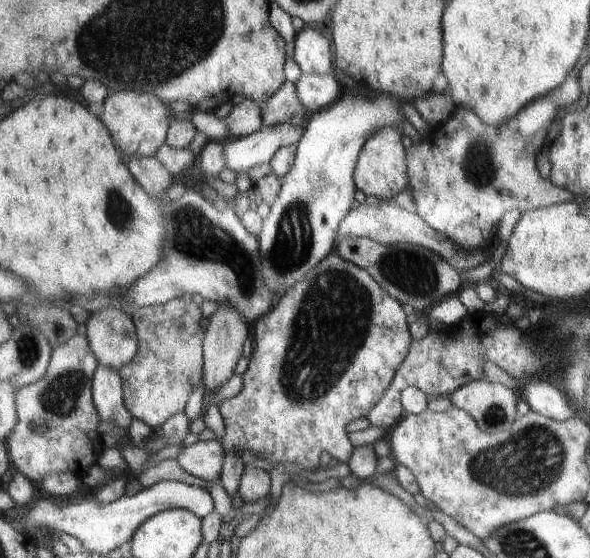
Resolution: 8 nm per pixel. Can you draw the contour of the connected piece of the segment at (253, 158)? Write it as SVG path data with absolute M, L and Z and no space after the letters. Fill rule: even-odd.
M286 122L263 127L245 138L231 137L224 142L228 169L240 173L256 165L270 164L283 147L297 147L305 129L302 125Z

